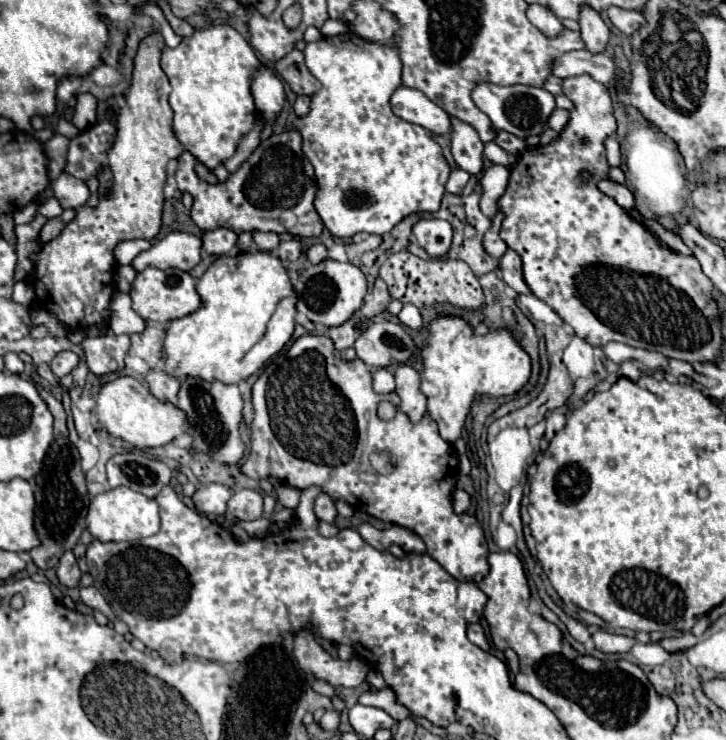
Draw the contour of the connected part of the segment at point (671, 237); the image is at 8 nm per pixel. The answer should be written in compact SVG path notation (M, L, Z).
M642 216L641 219L642 222L650 226L671 249L684 255L693 255L690 248L687 247L677 235L665 229L658 221L652 219L648 220Z

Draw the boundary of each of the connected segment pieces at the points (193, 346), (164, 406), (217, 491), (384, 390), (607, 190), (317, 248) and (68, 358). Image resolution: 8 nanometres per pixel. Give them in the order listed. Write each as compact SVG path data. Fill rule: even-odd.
M246 252L238 256L218 256L210 264L210 268L202 274L202 278L196 282L196 290L202 298L202 306L184 318L172 320L166 330L164 370L170 376L176 376L176 378L196 376L208 382L220 380L226 384L238 384L240 380L246 380L248 376L252 376L268 358L278 354L294 334L298 295L290 282L284 262L272 252Z
M118 376L116 380L104 384L96 400L98 400L98 406L94 408L94 414L104 424L104 428L112 436L122 438L132 446L160 448L190 430L188 414L182 408L178 408L172 402L162 402L154 398L146 384L130 376Z
M208 484L196 490L196 494L192 496L194 506L200 514L224 514L226 512L226 504L232 496L232 490L224 484Z
M376 368L372 372L372 380L374 380L374 390L378 394L388 394L394 392L394 374L388 368Z
M600 180L598 182L598 190L604 192L606 196L610 196L612 200L616 200L624 210L632 210L634 208L634 194L624 184L616 184L612 180Z
M314 244L314 246L310 246L306 250L306 256L308 256L308 260L312 264L318 264L318 262L322 262L322 260L328 258L328 248L324 244Z
M66 350L66 352L60 352L60 354L52 360L50 368L52 368L52 372L54 372L58 378L62 378L62 376L70 374L70 372L78 366L78 362L80 362L78 354L74 354L74 352Z

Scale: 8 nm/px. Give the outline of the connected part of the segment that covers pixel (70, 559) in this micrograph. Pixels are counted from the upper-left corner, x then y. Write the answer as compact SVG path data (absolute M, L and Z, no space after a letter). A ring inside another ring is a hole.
M64 552L62 558L60 558L60 564L58 564L58 580L62 586L68 586L68 588L76 588L80 584L80 568L78 568L78 562L74 558L72 552Z

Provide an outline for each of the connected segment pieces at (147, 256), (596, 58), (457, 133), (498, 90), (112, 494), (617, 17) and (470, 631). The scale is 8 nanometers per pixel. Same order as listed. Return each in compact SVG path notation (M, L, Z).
M170 232L162 240L154 240L152 246L146 252L138 254L130 266L136 270L136 274L148 266L160 270L180 268L188 272L200 262L200 248L202 240L198 236L188 232Z
M578 50L560 56L552 66L552 74L558 78L590 74L598 82L610 84L616 78L616 62L606 52L594 54L590 50Z
M452 118L452 156L456 164L468 174L482 174L484 170L484 144L476 130L456 118Z
M478 84L472 92L474 104L492 120L496 130L510 132L518 138L540 136L546 130L548 118L556 108L554 96L536 86L496 86L496 84Z
M120 486L102 494L93 496L86 516L87 529L96 540L104 542L122 542L122 540L138 540L144 536L152 536L160 530L158 502L140 492L130 490L128 486Z
M608 8L608 18L626 36L632 36L646 22L642 12L624 12L622 8Z
M478 622L468 624L466 634L468 634L468 640L470 640L472 644L480 646L482 650L490 650L490 642L488 642L488 638L486 638L486 634L484 634L484 630L482 630L482 626L480 626Z

